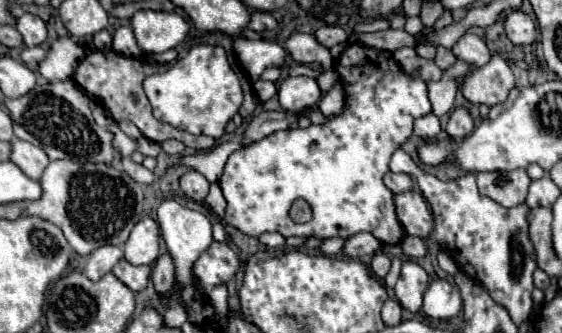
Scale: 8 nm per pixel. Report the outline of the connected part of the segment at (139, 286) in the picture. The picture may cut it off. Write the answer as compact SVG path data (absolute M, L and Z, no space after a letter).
M120 259L120 261L114 265L112 273L114 273L126 287L130 287L132 291L142 291L142 289L146 289L146 285L148 285L150 267L148 267L148 265L138 265L138 267L136 267L136 265L128 263L126 259Z

